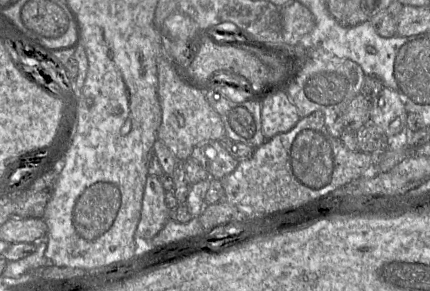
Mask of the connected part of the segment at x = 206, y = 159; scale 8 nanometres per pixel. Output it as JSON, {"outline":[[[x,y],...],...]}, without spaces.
{"outline":[[[219,140],[208,141],[194,147],[191,158],[196,160],[210,178],[222,179],[233,172],[239,161],[232,157]]]}

